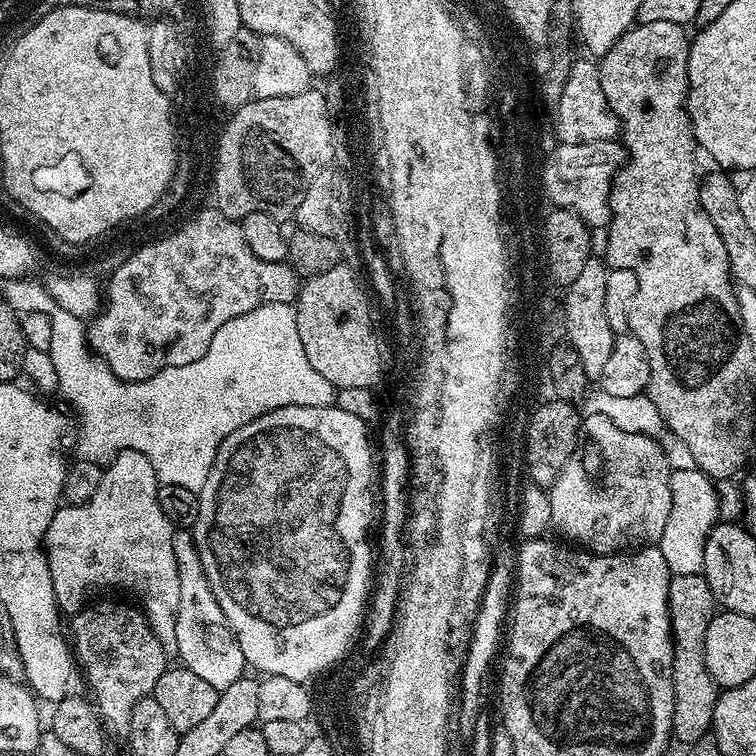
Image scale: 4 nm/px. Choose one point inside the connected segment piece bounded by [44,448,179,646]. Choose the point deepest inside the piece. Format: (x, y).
(120, 539)

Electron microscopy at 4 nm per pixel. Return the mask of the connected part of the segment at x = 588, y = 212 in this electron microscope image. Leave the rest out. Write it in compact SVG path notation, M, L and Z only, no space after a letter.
M615 139L592 141L578 145L561 144L559 152L555 152L550 156L549 164L540 169L540 183L543 195L546 197L547 202L549 200L549 205L557 208L571 208L574 214L578 214L578 218L582 218L582 222L588 224L589 229L596 227L607 228L608 221L612 215L608 205L608 199L612 193L612 182L616 179L616 173L620 171L625 160L624 145Z

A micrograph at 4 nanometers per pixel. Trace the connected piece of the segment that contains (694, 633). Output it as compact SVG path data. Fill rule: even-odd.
M700 572L673 576L668 587L668 614L672 627L672 681L674 682L674 718L672 735L675 743L687 746L698 742L712 731L714 706L718 689L710 670L706 670L706 630L718 605L706 578Z

